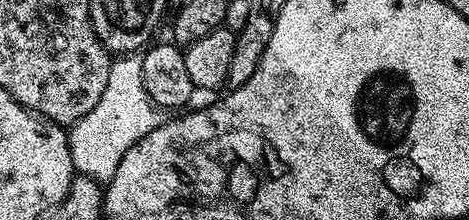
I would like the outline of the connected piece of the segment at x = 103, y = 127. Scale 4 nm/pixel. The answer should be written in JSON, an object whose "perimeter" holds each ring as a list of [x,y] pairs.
{"perimeter":[[[135,52],[115,57],[110,63],[108,84],[104,84],[104,94],[96,108],[69,127],[70,155],[75,171],[99,184],[109,182],[116,168],[120,168],[124,152],[167,120],[167,111],[154,105],[142,83],[142,54]]]}

